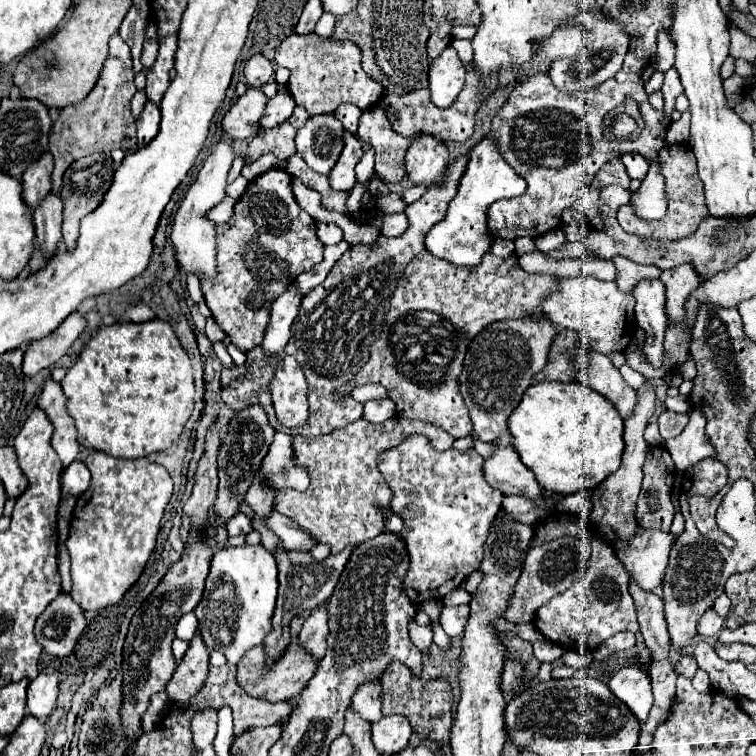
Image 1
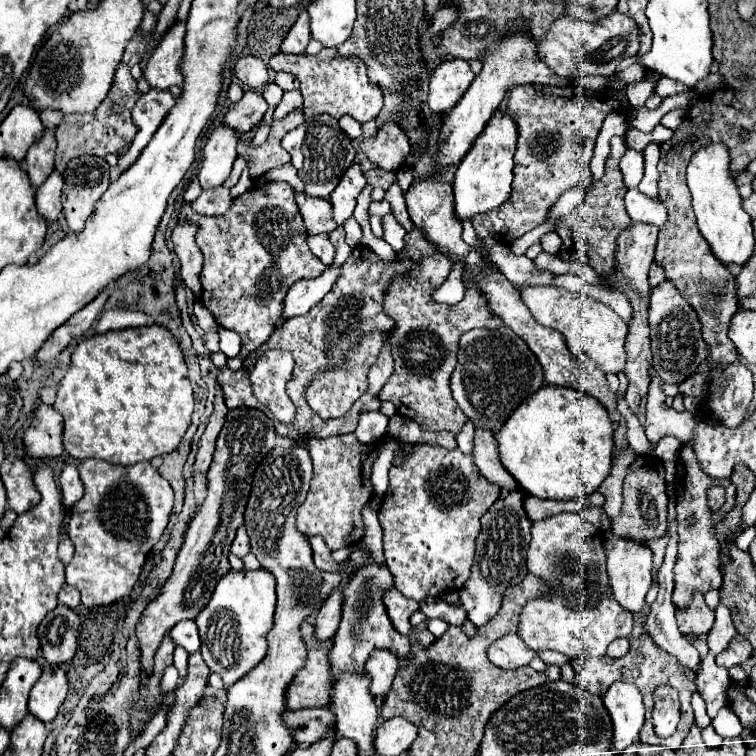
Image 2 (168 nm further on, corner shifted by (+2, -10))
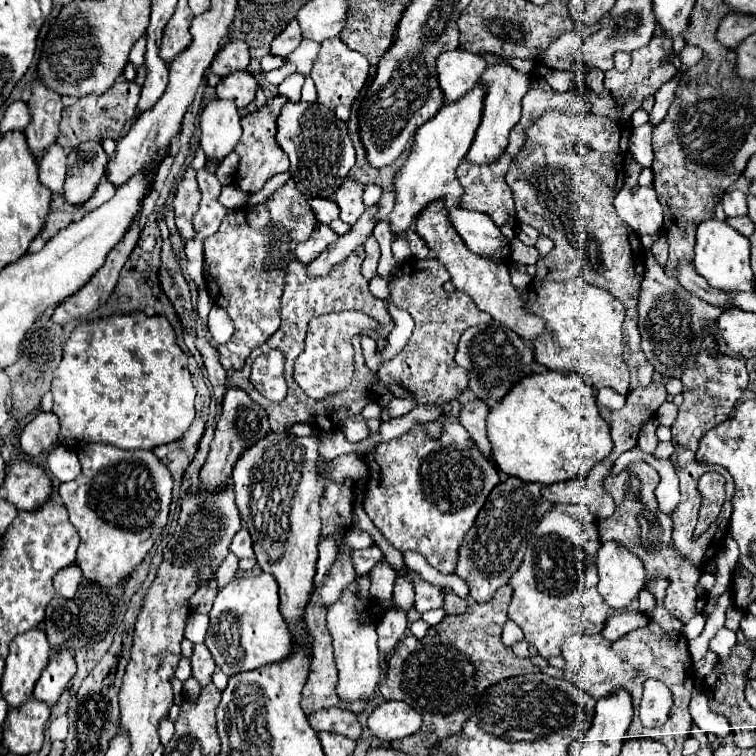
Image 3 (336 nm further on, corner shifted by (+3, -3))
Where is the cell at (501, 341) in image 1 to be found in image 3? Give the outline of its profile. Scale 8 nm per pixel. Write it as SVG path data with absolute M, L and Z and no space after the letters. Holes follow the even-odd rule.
M491 321L485 325L469 327L461 335L455 353L455 363L469 373L467 389L473 391L477 399L485 401L489 409L493 409L511 391L511 387L515 387L515 383L519 383L523 377L533 373L535 353L533 347L529 347L515 331L511 331L509 327L497 321Z

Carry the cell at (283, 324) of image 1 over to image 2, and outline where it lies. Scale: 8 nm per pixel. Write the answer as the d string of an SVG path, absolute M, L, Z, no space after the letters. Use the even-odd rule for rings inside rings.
M328 266L322 276L314 280L298 280L290 286L284 300L284 318L298 316L308 312L314 304L318 304L334 286L340 276L340 266Z

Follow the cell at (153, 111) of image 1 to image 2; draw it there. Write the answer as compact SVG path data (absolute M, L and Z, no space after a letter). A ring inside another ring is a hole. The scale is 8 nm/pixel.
M150 88L146 94L140 96L140 100L132 110L132 118L138 132L130 150L118 158L118 172L124 172L136 162L136 158L146 148L146 144L150 142L150 138L154 136L166 114L172 110L172 106L174 106L174 96L170 94L170 90Z

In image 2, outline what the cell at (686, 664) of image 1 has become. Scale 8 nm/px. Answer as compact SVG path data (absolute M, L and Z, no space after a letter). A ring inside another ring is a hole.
M638 636L638 638L630 638L630 650L626 656L622 658L610 658L610 656L600 656L600 658L576 658L572 660L574 668L576 668L576 686L580 686L582 690L588 690L592 694L604 696L604 692L614 684L614 682L630 682L634 684L640 692L642 692L643 703L645 706L645 722L640 732L640 742L646 744L660 744L666 746L670 750L680 748L680 744L684 742L686 734L690 732L692 724L694 724L694 714L692 714L692 706L690 706L690 698L696 692L696 674L690 668L684 668L672 654L664 652L662 648L656 648L656 644L652 644L652 640L648 640L648 636ZM660 684L670 684L672 688L678 690L680 700L682 700L682 718L678 724L678 730L670 736L670 738L658 738L652 730L652 690Z

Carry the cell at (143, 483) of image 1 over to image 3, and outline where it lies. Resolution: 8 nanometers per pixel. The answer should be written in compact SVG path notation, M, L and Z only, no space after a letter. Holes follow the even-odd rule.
M91 443L91 445L83 447L83 449L79 451L79 461L81 461L81 467L83 467L81 475L79 475L75 481L61 483L61 487L59 487L59 495L61 495L67 511L69 511L69 521L73 523L73 527L77 529L77 533L79 533L79 537L81 537L81 545L79 545L79 549L77 549L77 559L75 559L75 561L77 561L77 565L83 569L83 577L85 577L87 581L97 583L99 587L115 587L115 585L119 585L121 581L125 581L125 579L133 573L133 569L145 559L147 551L153 547L153 543L155 543L157 537L161 535L163 527L167 525L167 513L169 513L169 503L171 503L173 479L171 479L169 469L155 457L155 453L153 453L153 451L143 451L143 449L139 449L139 451L123 451L123 449L115 449L115 447L111 447L111 445Z

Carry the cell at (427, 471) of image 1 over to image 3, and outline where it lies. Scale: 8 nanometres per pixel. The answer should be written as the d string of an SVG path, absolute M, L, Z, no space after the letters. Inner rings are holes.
M447 421L439 439L431 439L421 431L421 425L415 425L405 435L377 445L367 457L369 465L369 483L367 483L367 501L365 513L383 533L383 537L401 553L415 551L425 557L425 561L441 573L455 573L459 559L459 549L465 533L475 523L479 509L483 507L491 489L499 483L499 471L479 453L477 445L471 441L469 433L459 421Z

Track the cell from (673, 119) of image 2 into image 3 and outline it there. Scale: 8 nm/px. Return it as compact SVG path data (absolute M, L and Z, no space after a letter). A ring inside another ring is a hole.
M651 123L635 127L633 135L629 139L629 151L635 155L635 161L645 167L651 167L651 161L653 161L653 147L651 147L653 127L655 125L651 125Z

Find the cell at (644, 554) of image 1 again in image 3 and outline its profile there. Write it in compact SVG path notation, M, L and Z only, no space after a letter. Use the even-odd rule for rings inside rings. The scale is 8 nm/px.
M605 541L597 553L599 593L611 609L627 609L645 585L645 569L627 547Z

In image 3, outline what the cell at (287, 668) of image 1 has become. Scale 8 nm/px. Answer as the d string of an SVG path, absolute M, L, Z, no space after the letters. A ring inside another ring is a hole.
M307 605L305 609L305 623L309 627L309 633L311 637L315 639L313 641L313 659L311 659L311 673L309 673L309 679L303 687L303 693L301 693L301 707L303 711L309 715L317 709L323 709L323 707L341 707L341 709L349 709L353 713L361 713L367 705L363 701L355 701L355 703L343 703L337 693L335 693L335 685L337 685L337 669L335 669L335 661L333 661L333 645L331 645L331 633L327 629L327 621L325 621L325 609L323 607L317 607L317 605Z

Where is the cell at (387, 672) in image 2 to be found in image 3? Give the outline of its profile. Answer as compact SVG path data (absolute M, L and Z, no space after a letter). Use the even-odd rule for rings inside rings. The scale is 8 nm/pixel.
M399 607L389 609L385 613L385 617L379 621L377 625L377 635L379 635L379 651L383 655L391 653L393 647L405 637L405 629L407 629L407 613L401 611Z

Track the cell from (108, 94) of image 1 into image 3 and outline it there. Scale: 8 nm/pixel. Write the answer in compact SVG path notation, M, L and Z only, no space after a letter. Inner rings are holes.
M119 79L107 93L103 95L87 95L75 101L75 105L63 109L63 119L61 119L61 133L57 139L57 145L63 147L67 153L75 147L79 147L85 141L103 141L103 139L121 139L123 127L127 121L133 119L137 101L139 101L141 87L135 81Z

